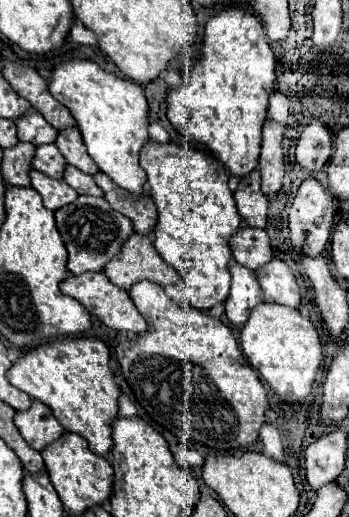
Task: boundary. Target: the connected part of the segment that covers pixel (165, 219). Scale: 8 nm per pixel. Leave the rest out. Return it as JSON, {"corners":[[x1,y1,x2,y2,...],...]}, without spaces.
{"corners":[[148,140,140,150,140,166,148,174,148,184,152,188,152,200,158,208,158,222,154,226,154,246,158,254,178,270,178,274,184,278,184,292,186,300,192,308,208,310,218,302,224,302,230,292,230,248,228,238,240,228,240,214,236,210,234,196,228,188,228,172,226,166,212,156,206,156,202,152,189,148,185,150,182,146,172,142,158,144,154,140]]}

